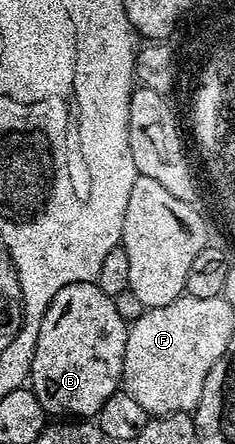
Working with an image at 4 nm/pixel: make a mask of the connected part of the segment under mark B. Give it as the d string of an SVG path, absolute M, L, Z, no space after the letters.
M95 282L70 284L54 296L46 308L46 316L42 316L40 321L30 375L30 388L34 396L38 396L38 404L42 404L45 415L71 416L76 420L88 420L99 415L102 404L106 404L106 400L110 400L110 396L122 386L128 327L129 323L118 316L118 308L114 308L112 299L107 298Z

